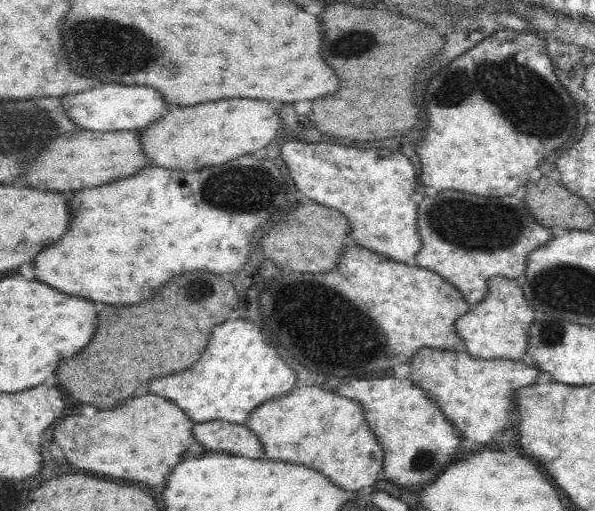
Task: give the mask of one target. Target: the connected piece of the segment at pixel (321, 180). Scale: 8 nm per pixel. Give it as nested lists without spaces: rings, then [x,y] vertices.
[[[285,142],[281,146],[281,158],[285,162],[285,166],[289,168],[289,174],[297,186],[297,190],[305,196],[309,196],[311,200],[315,200],[317,204],[323,204],[323,206],[329,206],[329,208],[335,208],[339,212],[343,212],[349,220],[349,236],[351,240],[348,242],[352,244],[357,244],[360,247],[365,247],[373,251],[374,253],[380,254],[382,257],[389,257],[397,262],[412,262],[417,250],[421,248],[421,237],[417,233],[417,203],[413,202],[413,194],[415,194],[415,166],[409,162],[409,158],[405,154],[399,154],[399,152],[391,152],[387,148],[367,148],[367,150],[359,150],[359,148],[347,148],[347,146],[341,146],[341,144],[305,144],[305,142]]]

